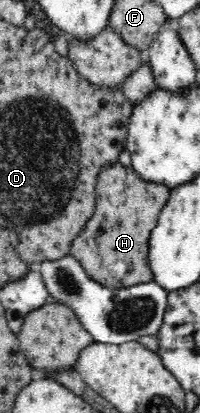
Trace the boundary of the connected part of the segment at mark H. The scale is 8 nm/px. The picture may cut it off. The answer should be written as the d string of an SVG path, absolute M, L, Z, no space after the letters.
M119 161L109 163L101 169L96 184L95 212L85 225L85 229L81 231L81 235L71 245L71 255L83 266L89 278L117 291L139 283L154 281L153 271L149 268L149 237L170 197L170 190L165 185L143 180L132 165L125 167Z

